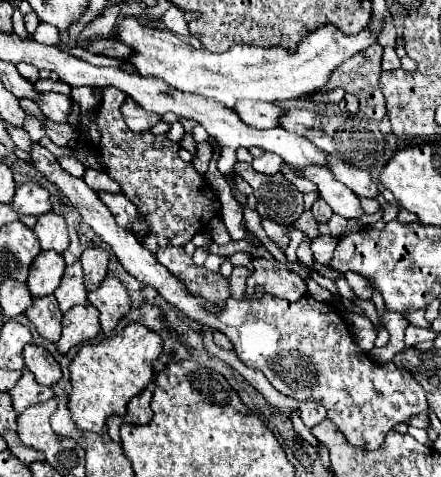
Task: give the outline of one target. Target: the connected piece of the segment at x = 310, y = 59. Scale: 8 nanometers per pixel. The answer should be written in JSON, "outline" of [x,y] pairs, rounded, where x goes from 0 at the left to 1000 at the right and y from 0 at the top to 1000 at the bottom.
{"outline":[[[279,36],[265,57],[261,82],[302,103],[288,124],[315,145],[324,161],[370,166],[383,182],[397,182],[415,195],[478,203],[528,229],[542,208],[619,216],[669,208],[678,199],[728,187],[760,140],[850,90],[855,65],[859,48],[837,48],[837,57],[828,57],[810,73],[778,73],[760,52],[737,52],[692,78],[678,90],[669,115],[651,111],[637,99],[592,103],[574,94],[533,94],[510,111],[478,111],[447,107],[415,78],[397,78],[383,65],[351,61],[338,48],[320,48],[311,36]]]}

